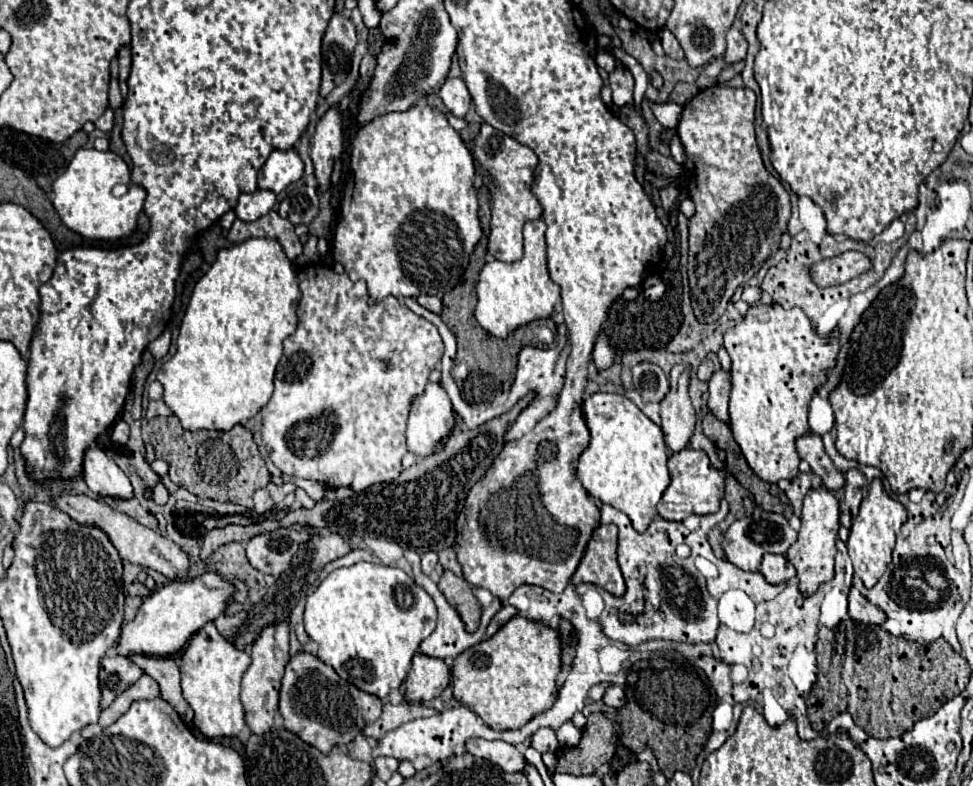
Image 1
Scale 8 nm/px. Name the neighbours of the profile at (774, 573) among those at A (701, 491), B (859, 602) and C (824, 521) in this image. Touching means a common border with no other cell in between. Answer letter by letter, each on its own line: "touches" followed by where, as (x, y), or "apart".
A: apart
B: apart
C: touches (791, 565)

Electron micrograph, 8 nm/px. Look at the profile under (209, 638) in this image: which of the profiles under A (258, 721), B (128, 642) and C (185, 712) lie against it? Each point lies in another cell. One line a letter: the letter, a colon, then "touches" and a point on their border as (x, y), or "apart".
A: touches (241, 689)
B: touches (192, 636)
C: touches (182, 693)

